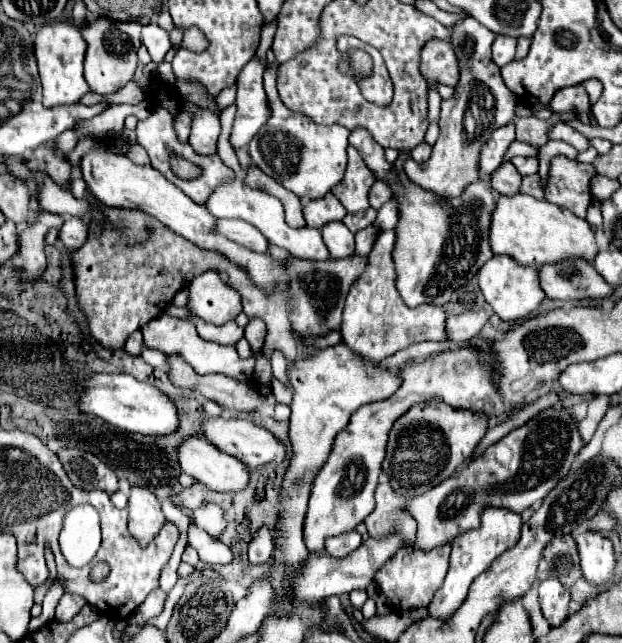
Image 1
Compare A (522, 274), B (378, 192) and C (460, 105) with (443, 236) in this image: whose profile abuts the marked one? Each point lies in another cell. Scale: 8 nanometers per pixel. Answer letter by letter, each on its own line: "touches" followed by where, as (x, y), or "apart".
A: touches (484, 263)
B: touches (387, 185)
C: touches (434, 191)

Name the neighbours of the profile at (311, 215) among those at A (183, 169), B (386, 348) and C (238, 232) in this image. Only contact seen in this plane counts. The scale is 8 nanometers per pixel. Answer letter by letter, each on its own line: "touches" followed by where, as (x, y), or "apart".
A: apart
B: apart
C: apart

